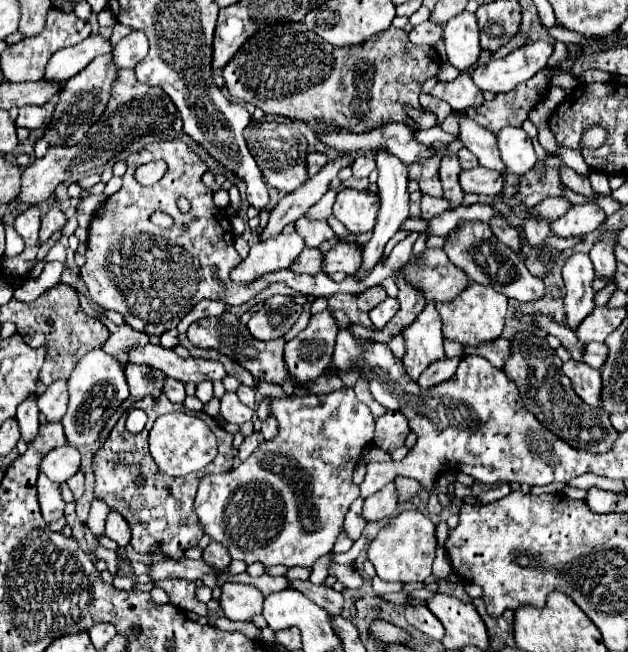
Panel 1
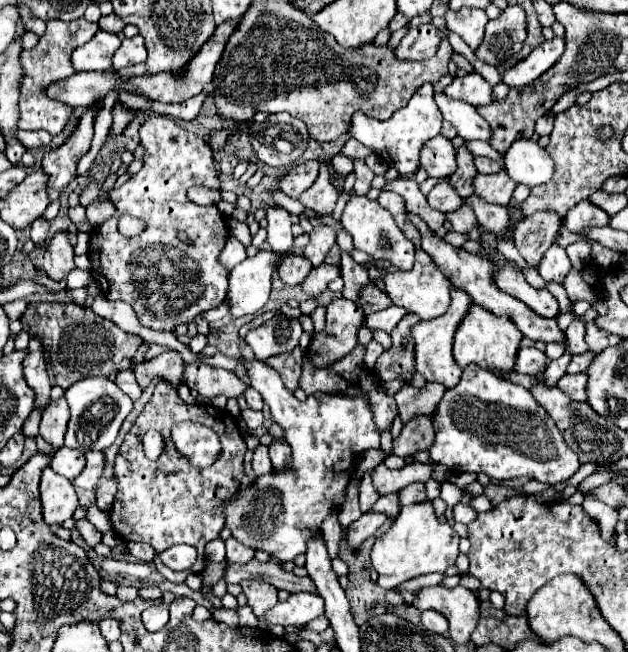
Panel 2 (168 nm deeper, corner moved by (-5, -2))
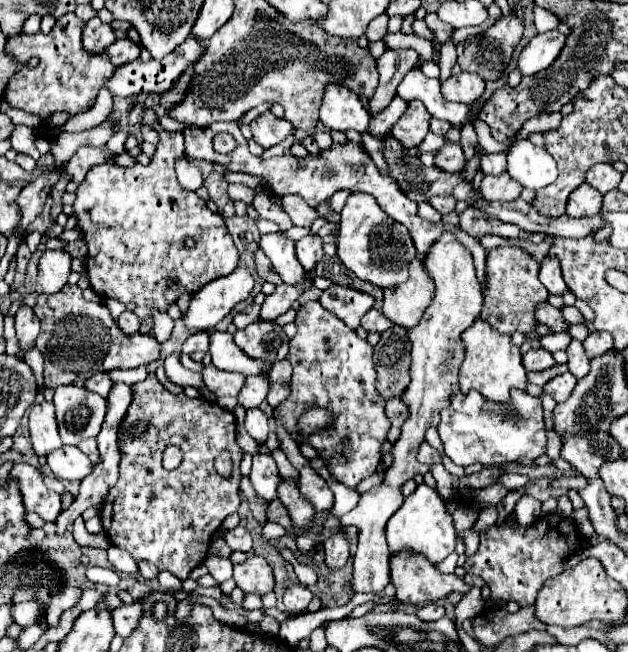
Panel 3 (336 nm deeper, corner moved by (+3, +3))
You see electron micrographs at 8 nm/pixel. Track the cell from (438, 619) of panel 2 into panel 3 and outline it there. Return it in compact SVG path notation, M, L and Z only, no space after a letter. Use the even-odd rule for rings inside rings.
M432 602L432 604L424 604L418 608L416 616L424 622L434 622L434 620L440 620L444 616L444 606L440 602Z

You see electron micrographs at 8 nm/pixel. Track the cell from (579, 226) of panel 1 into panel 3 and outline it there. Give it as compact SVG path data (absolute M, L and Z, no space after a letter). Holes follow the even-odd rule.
M588 184L578 186L578 190L574 190L568 198L568 206L566 206L566 214L572 218L582 218L582 216L596 216L600 212L602 206L602 194L598 190L594 190Z

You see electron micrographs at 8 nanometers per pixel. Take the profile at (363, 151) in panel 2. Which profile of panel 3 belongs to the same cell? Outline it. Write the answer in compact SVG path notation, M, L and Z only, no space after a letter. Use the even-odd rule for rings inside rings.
M394 98L382 112L378 112L378 114L374 114L372 118L370 118L370 126L368 126L368 134L370 136L374 136L374 138L382 138L384 134L388 134L390 132L390 128L392 128L392 124L402 116L402 112L406 110L406 102L402 100L402 98Z

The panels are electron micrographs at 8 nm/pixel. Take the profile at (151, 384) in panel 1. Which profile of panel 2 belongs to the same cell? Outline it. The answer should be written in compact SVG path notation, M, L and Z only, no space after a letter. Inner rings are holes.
M132 369L118 373L116 379L114 379L114 383L118 383L118 387L122 389L122 393L130 395L132 401L138 401L138 397L142 395L142 389L138 387L138 383L136 383L136 379L134 379L134 371L132 371Z

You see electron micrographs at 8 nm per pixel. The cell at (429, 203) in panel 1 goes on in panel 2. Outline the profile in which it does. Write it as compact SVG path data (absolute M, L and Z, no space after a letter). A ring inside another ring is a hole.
M462 205L458 211L448 213L446 217L452 223L452 229L458 231L458 233L470 233L474 227L478 227L476 215L474 215L474 211L468 205Z

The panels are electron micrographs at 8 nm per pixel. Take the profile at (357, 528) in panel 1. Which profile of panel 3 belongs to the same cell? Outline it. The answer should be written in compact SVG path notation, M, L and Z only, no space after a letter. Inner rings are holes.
M320 302L302 304L296 316L296 326L298 332L290 340L290 352L286 356L294 368L292 388L286 402L274 410L276 424L282 424L288 434L294 436L294 424L302 410L308 410L312 404L334 410L334 430L316 434L310 438L310 444L322 454L336 480L348 488L356 488L364 478L376 472L380 464L380 446L390 430L390 420L384 410L386 400L376 390L372 346L324 310Z

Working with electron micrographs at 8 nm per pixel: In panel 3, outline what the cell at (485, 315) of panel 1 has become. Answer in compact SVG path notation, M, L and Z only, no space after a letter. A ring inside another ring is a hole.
M478 318L470 330L464 330L460 336L464 344L464 362L460 366L460 390L478 390L484 398L494 402L506 402L510 388L524 390L526 370L522 366L520 348L510 340L510 334L500 334L486 320Z

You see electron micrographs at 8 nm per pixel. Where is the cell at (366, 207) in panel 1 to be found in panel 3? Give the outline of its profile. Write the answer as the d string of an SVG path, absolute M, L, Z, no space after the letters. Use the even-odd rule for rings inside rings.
M350 194L346 206L340 212L340 234L338 234L338 258L358 278L374 282L380 288L396 286L406 282L408 264L416 258L416 248L406 226L394 222L368 194Z

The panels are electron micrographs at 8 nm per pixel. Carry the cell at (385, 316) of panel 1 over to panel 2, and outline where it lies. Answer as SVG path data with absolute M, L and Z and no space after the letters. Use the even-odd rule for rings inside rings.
M390 305L388 309L384 311L378 311L378 313L372 313L366 317L366 327L376 331L376 329L382 329L386 333L390 333L398 323L400 319L406 315L406 311L402 307L396 307L396 305Z

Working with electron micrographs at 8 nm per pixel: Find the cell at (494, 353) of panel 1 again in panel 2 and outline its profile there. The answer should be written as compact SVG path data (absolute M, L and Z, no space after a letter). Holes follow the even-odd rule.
M526 347L518 351L516 357L516 371L526 373L526 375L538 375L538 371L546 371L550 359L546 357L544 351L538 351L534 347Z

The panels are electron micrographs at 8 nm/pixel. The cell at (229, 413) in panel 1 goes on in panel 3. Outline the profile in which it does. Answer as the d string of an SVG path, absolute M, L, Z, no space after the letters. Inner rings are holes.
M250 408L246 410L246 430L252 438L258 440L258 444L264 444L270 428L268 428L268 418L260 408Z

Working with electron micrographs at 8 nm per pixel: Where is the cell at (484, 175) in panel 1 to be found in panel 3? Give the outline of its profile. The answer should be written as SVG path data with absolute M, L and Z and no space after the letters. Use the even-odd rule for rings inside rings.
M502 172L498 176L484 176L480 184L480 194L488 200L516 200L520 196L522 186L514 182L508 172Z

